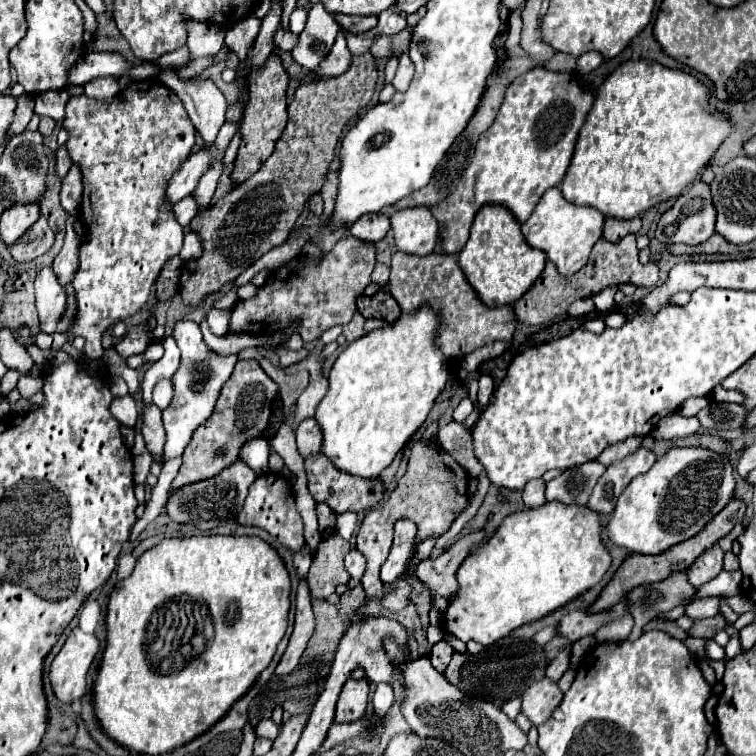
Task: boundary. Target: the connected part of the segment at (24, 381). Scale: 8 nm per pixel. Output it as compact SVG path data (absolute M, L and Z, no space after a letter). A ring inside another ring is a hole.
M26 373L21 376L17 384L17 389L21 397L29 399L30 396L34 396L36 392L42 390L42 384L44 384L44 380L38 380L36 376Z

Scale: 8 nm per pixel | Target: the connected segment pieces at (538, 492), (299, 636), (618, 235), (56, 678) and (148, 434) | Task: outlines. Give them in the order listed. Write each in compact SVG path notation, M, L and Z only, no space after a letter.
M530 480L522 492L522 498L524 498L524 504L526 506L542 506L546 504L546 496L544 496L544 490L546 490L546 482L544 480Z
M302 580L296 592L296 622L294 622L294 632L290 636L288 648L282 656L282 660L276 666L276 676L290 674L298 660L304 654L304 648L314 632L314 612L312 612L312 602L310 602L310 590L308 584Z
M606 218L604 222L604 238L608 242L618 244L618 240L622 240L626 234L636 234L640 230L642 222L640 218L632 218L632 220L620 220L620 218Z
M74 628L70 632L48 674L58 700L72 702L84 696L86 674L98 648L100 644L94 634L86 634L80 628Z
M148 406L144 408L144 426L142 426L142 436L146 440L146 448L152 454L152 460L158 464L164 464L162 452L164 452L164 442L166 442L166 430L162 426L162 412L158 406Z

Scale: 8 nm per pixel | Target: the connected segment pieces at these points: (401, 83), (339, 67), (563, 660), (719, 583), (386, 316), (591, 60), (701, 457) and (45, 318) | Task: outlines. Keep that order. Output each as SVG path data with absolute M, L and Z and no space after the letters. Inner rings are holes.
M402 54L402 56L400 56L398 70L396 70L396 76L394 76L394 80L392 80L392 86L394 86L396 90L400 90L400 92L402 92L402 90L408 90L412 76L414 76L414 62L410 60L408 54Z
M340 34L336 38L330 54L326 56L326 60L322 60L322 64L318 68L314 68L308 76L300 78L300 84L310 84L310 82L322 80L322 78L334 78L334 76L338 76L338 74L342 74L342 72L348 70L350 60L352 60L352 54L350 54L350 50L346 46L344 36Z
M564 648L556 654L556 658L550 662L550 666L546 668L546 676L552 678L554 682L560 680L560 676L570 668L570 648Z
M720 572L716 578L696 588L696 594L688 602L706 596L736 596L740 594L740 580L742 580L740 572Z
M380 290L380 302L370 302L366 296L358 298L358 312L364 318L380 318L388 324L394 324L400 314L400 306L388 290Z
M586 52L578 58L578 70L582 74L588 74L588 72L596 70L600 64L602 64L602 56L598 52Z
M672 448L662 458L658 458L646 474L636 476L628 484L606 524L606 534L616 546L626 548L628 552L662 554L674 544L696 536L732 500L734 486L734 468L724 454L704 448Z
M50 266L38 272L36 286L36 310L40 316L40 330L46 334L56 332L56 324L66 312L66 290L60 286Z

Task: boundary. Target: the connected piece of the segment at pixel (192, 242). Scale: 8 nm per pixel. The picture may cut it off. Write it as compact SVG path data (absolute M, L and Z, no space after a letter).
M196 232L184 234L180 258L184 262L188 262L188 260L196 260L198 256L202 256L202 240L200 240L200 236Z

